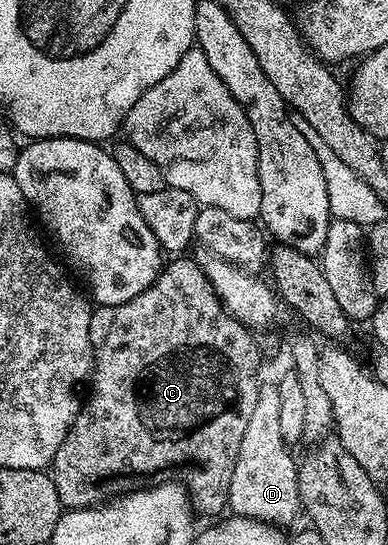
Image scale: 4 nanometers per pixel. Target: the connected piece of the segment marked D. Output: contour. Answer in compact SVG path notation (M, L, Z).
M264 382L257 393L253 417L249 417L249 429L245 429L245 437L241 437L241 449L227 494L227 507L241 517L274 523L283 529L286 523L293 522L301 515L301 504L297 459L291 456L292 448L285 437L281 437L280 406L278 386L274 382Z

